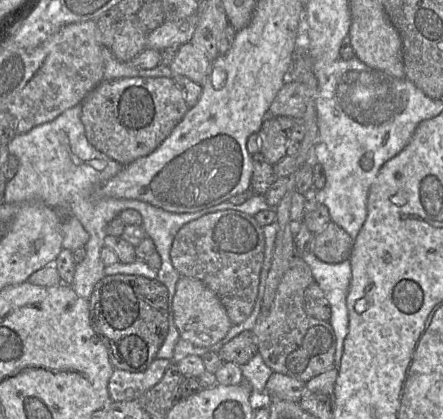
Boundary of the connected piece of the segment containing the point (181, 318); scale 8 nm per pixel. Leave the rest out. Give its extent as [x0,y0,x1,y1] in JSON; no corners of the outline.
[173,276,233,347]

